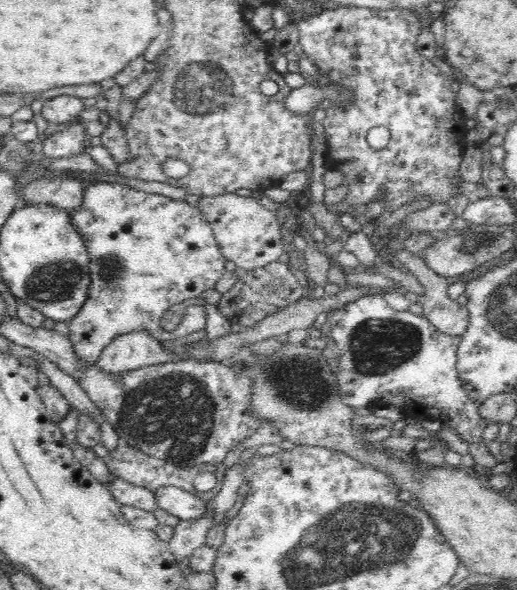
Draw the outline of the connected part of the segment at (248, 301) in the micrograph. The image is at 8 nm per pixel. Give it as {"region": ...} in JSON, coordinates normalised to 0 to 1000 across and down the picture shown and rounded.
{"region":[[[530,442],[507,454],[482,458],[472,468],[462,469],[455,483],[429,498],[418,517],[441,542],[476,554],[491,553],[518,532],[530,532],[530,529],[538,529],[538,522],[576,512],[590,500],[594,497],[588,485],[565,464],[557,446]]]}

